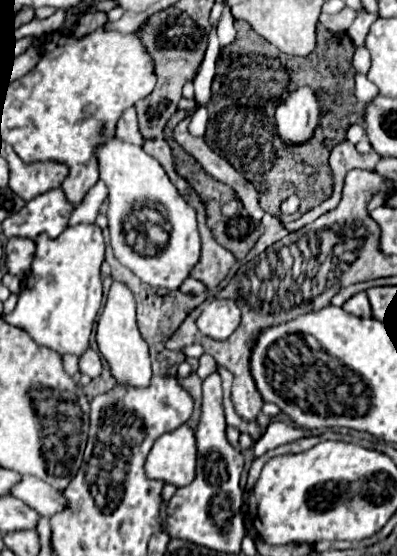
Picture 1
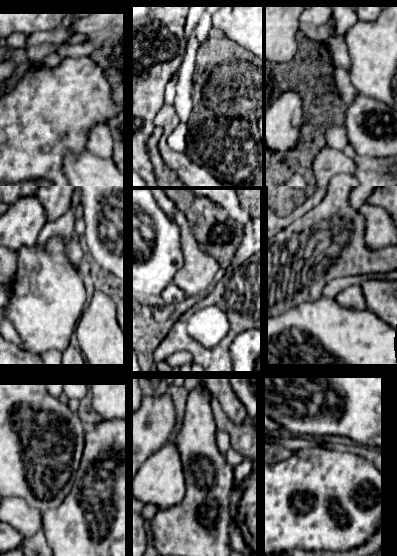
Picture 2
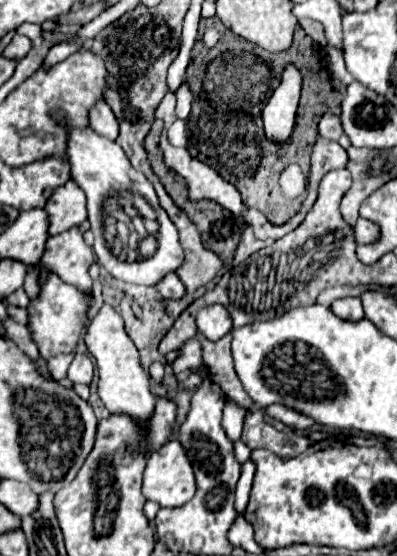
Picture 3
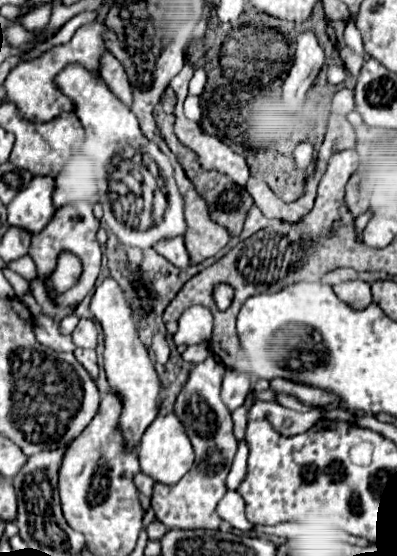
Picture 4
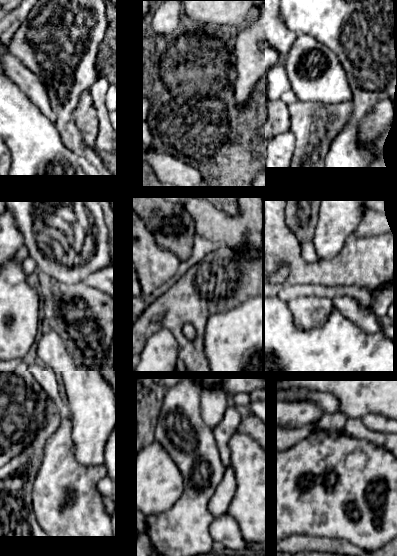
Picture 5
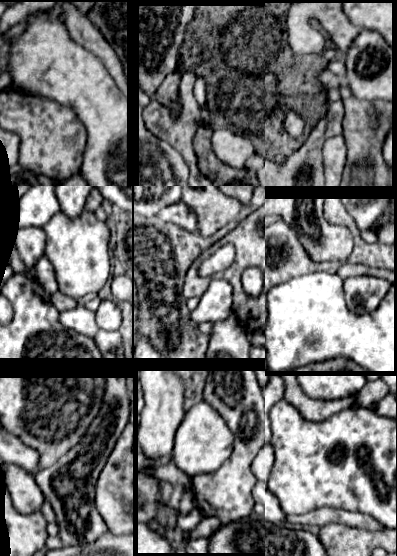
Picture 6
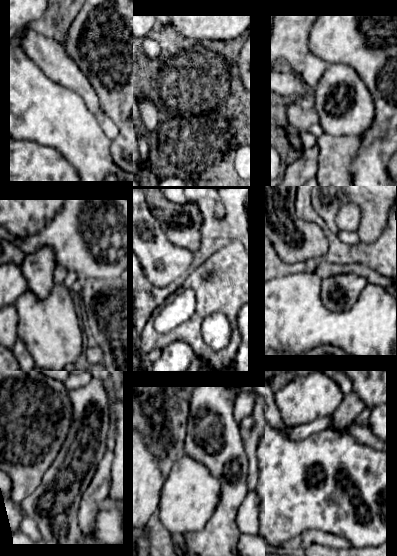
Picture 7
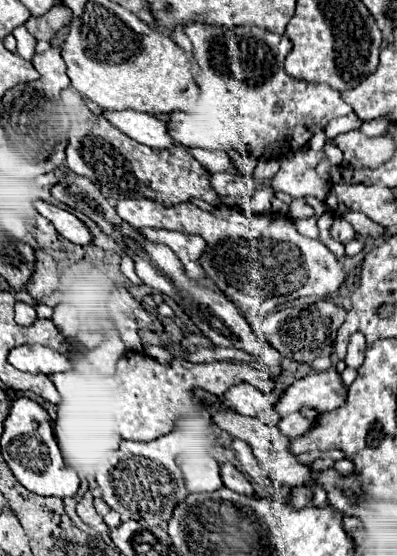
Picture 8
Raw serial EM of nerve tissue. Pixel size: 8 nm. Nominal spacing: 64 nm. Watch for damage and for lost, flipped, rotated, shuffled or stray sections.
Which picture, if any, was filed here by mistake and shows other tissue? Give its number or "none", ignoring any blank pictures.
8

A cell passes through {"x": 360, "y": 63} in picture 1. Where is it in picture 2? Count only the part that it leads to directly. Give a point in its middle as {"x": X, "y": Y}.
{"x": 340, "y": 52}

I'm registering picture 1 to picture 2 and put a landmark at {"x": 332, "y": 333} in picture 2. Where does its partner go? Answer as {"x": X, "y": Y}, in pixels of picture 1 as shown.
{"x": 335, "y": 341}

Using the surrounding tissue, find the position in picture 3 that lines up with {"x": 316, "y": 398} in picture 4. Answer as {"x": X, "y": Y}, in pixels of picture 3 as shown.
{"x": 315, "y": 420}

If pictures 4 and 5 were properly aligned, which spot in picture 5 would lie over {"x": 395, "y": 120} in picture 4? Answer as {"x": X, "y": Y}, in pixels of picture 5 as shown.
{"x": 335, "y": 94}

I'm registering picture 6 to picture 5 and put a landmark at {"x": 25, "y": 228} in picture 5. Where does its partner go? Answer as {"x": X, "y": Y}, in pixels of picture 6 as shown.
{"x": 100, "y": 177}

